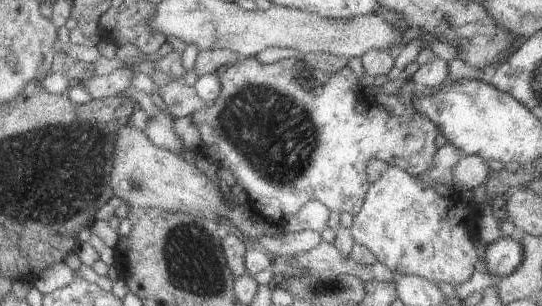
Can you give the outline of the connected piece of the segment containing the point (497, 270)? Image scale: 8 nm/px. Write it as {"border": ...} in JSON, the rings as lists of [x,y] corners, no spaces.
{"border":[[[503,237],[485,247],[484,266],[494,277],[509,276],[519,263],[523,263],[524,250],[513,237]]]}

